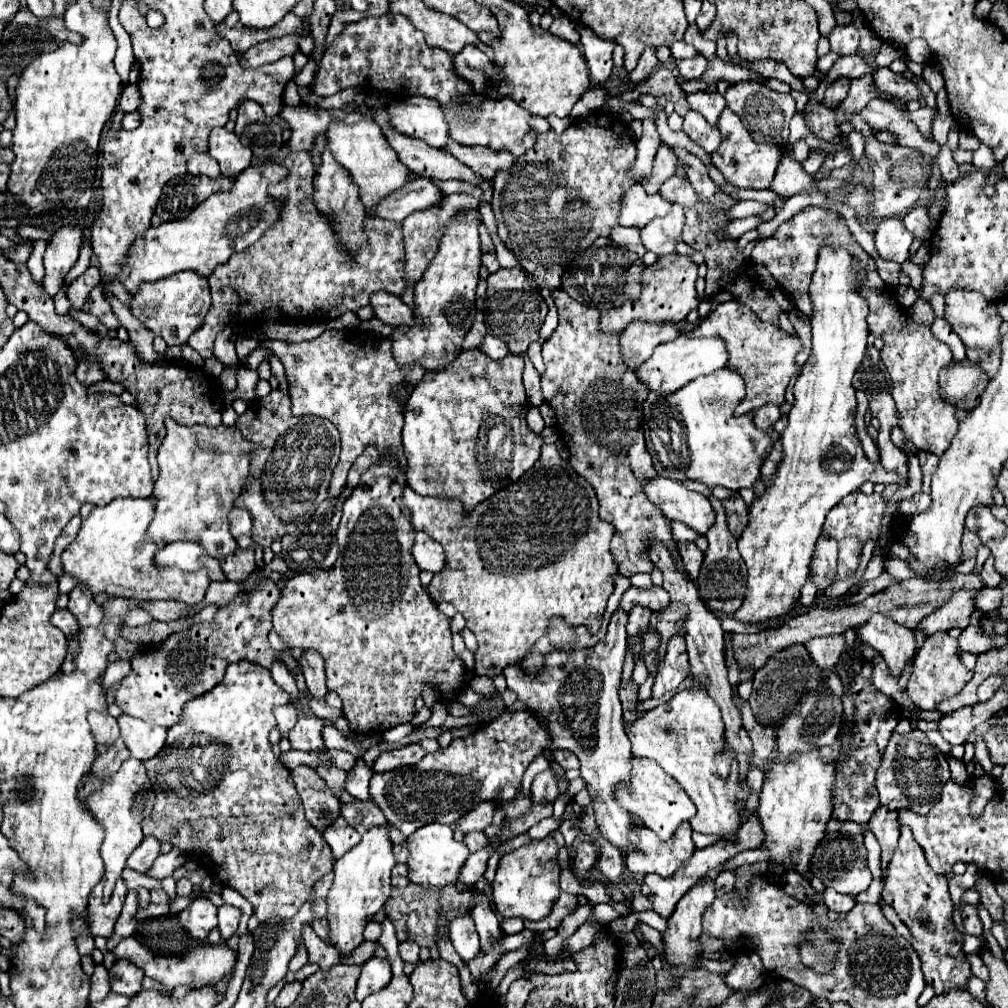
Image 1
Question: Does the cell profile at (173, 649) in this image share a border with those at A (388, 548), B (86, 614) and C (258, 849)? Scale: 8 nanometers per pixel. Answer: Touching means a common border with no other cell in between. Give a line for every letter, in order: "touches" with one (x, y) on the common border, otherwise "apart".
A: touches (272, 607)
B: apart
C: touches (208, 691)

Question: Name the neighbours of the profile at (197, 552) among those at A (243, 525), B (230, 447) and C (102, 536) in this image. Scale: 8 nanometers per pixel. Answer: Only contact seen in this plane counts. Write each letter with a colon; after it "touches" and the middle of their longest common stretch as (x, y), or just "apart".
A: apart
B: touches (198, 544)
C: touches (179, 568)

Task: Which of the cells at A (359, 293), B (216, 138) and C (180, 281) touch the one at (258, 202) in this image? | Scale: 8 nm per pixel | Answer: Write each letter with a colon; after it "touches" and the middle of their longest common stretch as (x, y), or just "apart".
A: touches (234, 253)
B: touches (242, 171)
C: touches (170, 276)

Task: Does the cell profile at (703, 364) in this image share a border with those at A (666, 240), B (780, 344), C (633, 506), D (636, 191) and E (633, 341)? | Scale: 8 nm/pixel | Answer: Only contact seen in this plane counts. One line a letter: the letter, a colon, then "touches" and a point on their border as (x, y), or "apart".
A: apart
B: touches (708, 337)
C: touches (641, 380)
D: apart
E: touches (655, 348)

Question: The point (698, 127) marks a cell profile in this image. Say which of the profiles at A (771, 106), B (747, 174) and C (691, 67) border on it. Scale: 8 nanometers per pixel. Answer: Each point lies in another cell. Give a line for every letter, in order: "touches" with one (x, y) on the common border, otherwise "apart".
A: apart
B: touches (720, 141)
C: apart

